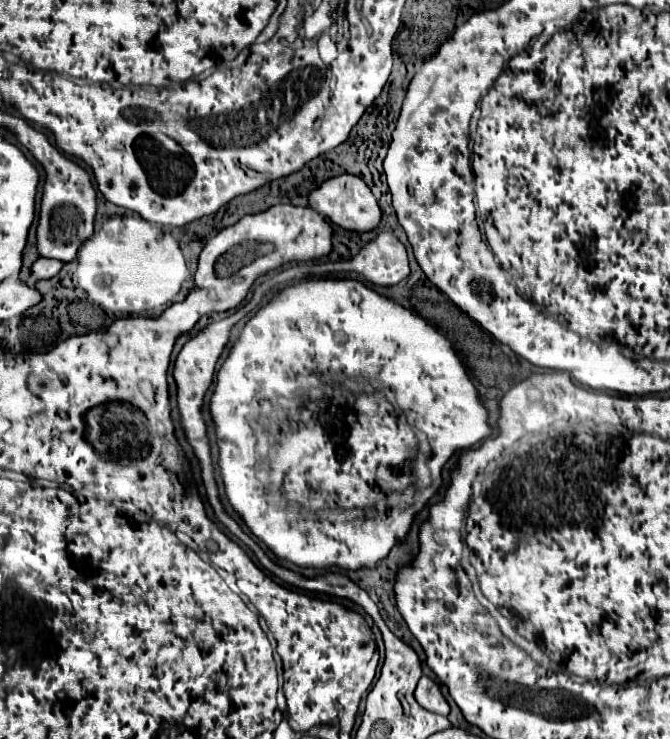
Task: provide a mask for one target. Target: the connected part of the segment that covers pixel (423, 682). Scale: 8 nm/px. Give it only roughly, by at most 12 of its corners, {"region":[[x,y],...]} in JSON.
{"region":[[421,676],[415,700],[425,710],[449,714],[441,688]]}

